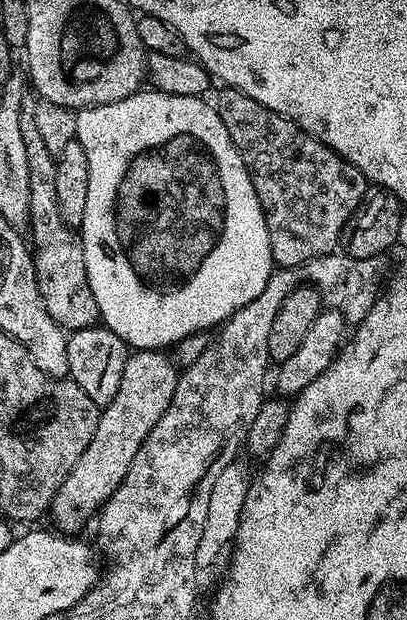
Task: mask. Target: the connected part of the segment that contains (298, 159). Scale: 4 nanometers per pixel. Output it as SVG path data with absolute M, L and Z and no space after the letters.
M222 88L219 91L216 109L256 188L256 196L266 217L270 251L275 263L282 268L300 268L308 260L335 253L342 241L346 221L358 211L358 206L368 193L366 177L351 162L325 146L320 139L301 130L292 120L264 108L264 104L239 90Z

